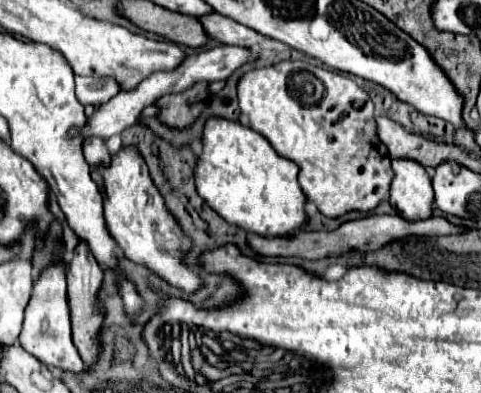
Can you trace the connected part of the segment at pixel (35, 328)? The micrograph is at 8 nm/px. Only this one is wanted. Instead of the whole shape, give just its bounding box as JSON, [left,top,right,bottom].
[20,265,84,373]

